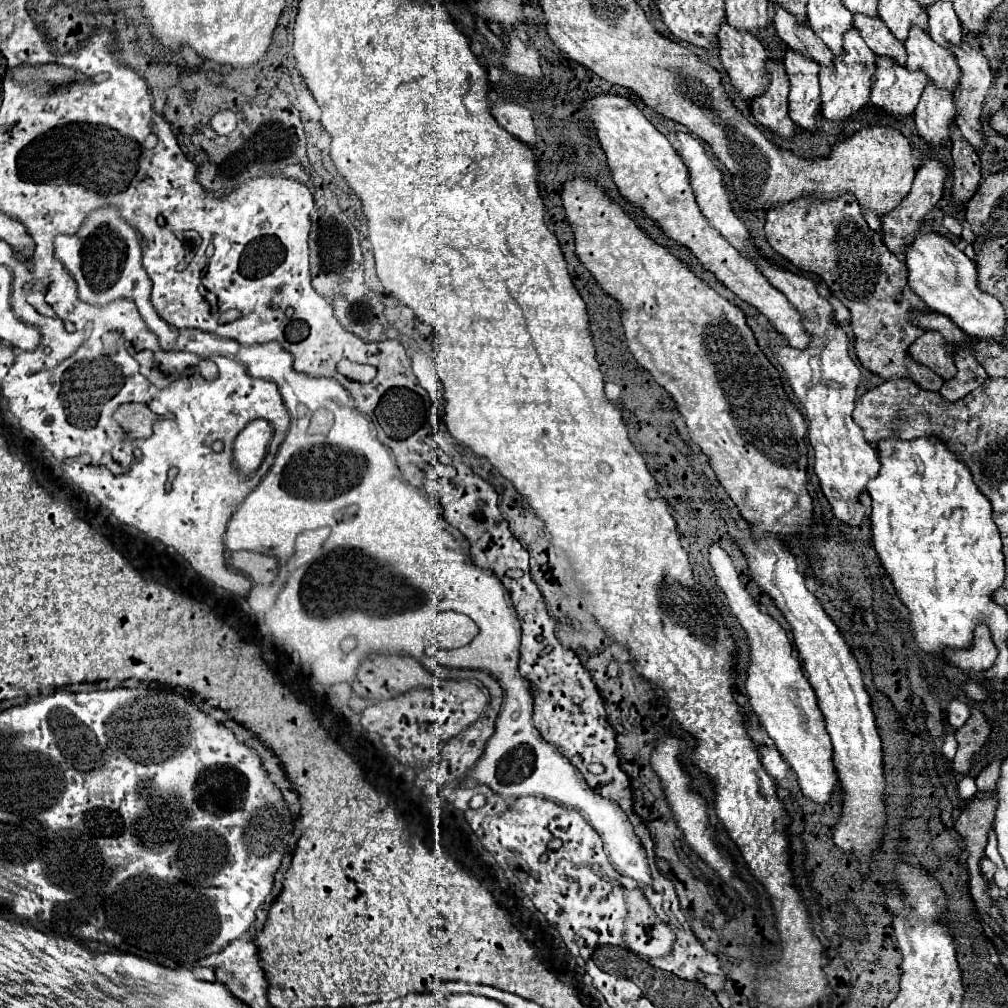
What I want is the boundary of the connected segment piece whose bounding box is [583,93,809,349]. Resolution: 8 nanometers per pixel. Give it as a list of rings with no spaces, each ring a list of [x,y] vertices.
[[[611,93],[595,95],[593,99],[583,101],[583,109],[597,129],[599,143],[607,155],[607,165],[621,195],[641,207],[651,219],[655,219],[671,239],[691,249],[691,253],[709,271],[713,271],[723,285],[727,285],[737,297],[741,297],[763,317],[767,317],[771,327],[781,331],[789,345],[797,349],[807,347],[809,335],[805,335],[805,329],[801,327],[801,315],[779,291],[775,291],[775,287],[769,285],[765,277],[761,277],[755,263],[741,257],[741,253],[731,247],[717,229],[707,225],[707,219],[695,203],[695,195],[691,193],[685,163],[681,161],[669,139],[655,129],[655,125],[643,115],[643,111],[631,99]]]

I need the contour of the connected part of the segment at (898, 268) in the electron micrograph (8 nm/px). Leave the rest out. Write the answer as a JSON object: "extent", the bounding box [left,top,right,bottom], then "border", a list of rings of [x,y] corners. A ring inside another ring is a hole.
{"extent":[765,193,943,391],"border":[[[845,193],[837,199],[801,195],[801,199],[793,199],[787,205],[771,207],[767,211],[765,235],[779,255],[799,269],[825,279],[831,293],[851,311],[855,353],[865,369],[883,379],[911,377],[919,387],[929,391],[941,389],[943,377],[915,363],[907,353],[913,339],[925,331],[907,319],[907,311],[925,311],[929,307],[907,287],[905,263],[889,253],[881,235],[867,225],[861,205],[853,195]]]}

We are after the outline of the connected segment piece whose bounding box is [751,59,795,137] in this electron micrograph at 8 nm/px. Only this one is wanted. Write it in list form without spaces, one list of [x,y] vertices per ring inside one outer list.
[[[767,59],[765,69],[769,85],[765,93],[761,93],[761,97],[753,99],[753,115],[761,125],[773,129],[775,133],[783,137],[793,137],[795,123],[789,119],[789,79],[785,75],[785,67],[777,59]]]

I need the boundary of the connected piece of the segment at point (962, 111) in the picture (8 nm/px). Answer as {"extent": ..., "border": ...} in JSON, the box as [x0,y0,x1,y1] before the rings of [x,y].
{"extent":[955,43,993,151],"border":[[[963,43],[961,47],[957,47],[957,65],[961,69],[961,79],[959,79],[959,87],[957,87],[957,113],[955,113],[955,123],[959,125],[963,137],[979,151],[985,143],[983,143],[983,137],[979,135],[981,131],[981,109],[983,109],[983,101],[985,101],[985,95],[991,87],[991,81],[993,81],[993,71],[989,67],[989,59],[981,53],[979,47],[973,47],[973,45],[967,45]]]}

